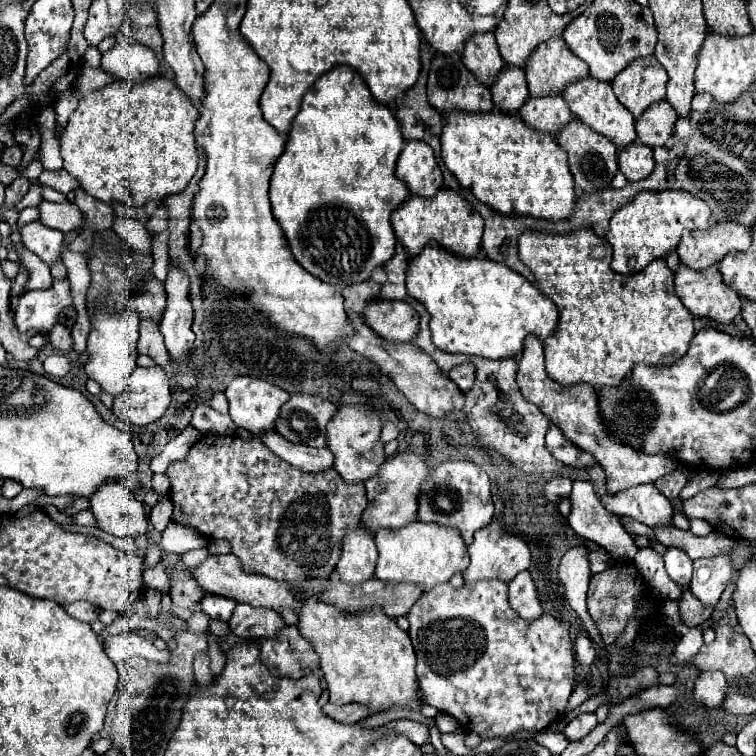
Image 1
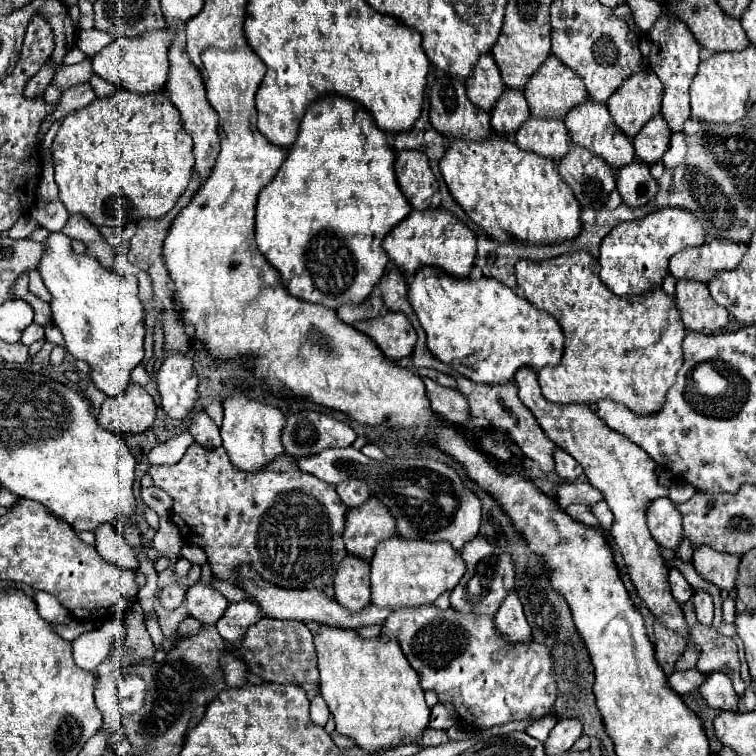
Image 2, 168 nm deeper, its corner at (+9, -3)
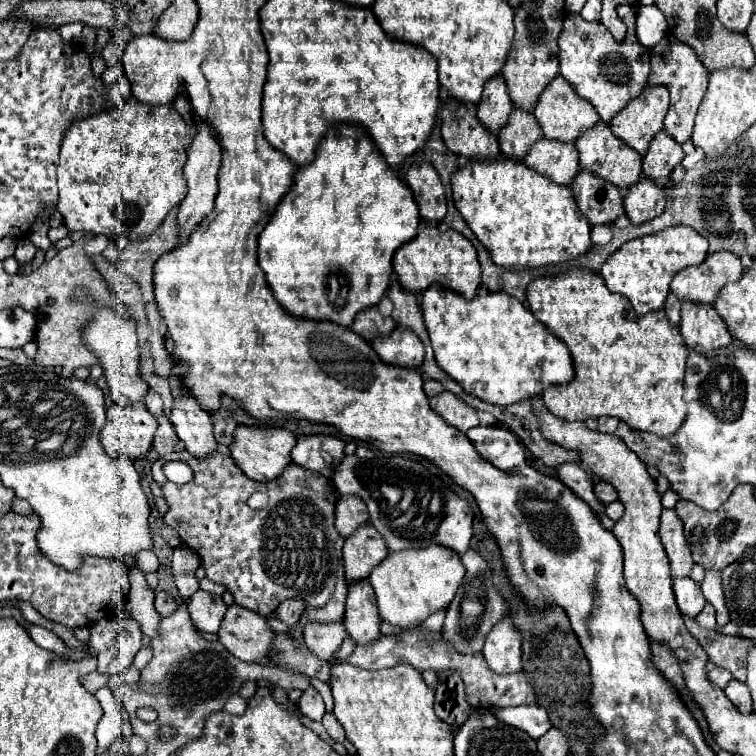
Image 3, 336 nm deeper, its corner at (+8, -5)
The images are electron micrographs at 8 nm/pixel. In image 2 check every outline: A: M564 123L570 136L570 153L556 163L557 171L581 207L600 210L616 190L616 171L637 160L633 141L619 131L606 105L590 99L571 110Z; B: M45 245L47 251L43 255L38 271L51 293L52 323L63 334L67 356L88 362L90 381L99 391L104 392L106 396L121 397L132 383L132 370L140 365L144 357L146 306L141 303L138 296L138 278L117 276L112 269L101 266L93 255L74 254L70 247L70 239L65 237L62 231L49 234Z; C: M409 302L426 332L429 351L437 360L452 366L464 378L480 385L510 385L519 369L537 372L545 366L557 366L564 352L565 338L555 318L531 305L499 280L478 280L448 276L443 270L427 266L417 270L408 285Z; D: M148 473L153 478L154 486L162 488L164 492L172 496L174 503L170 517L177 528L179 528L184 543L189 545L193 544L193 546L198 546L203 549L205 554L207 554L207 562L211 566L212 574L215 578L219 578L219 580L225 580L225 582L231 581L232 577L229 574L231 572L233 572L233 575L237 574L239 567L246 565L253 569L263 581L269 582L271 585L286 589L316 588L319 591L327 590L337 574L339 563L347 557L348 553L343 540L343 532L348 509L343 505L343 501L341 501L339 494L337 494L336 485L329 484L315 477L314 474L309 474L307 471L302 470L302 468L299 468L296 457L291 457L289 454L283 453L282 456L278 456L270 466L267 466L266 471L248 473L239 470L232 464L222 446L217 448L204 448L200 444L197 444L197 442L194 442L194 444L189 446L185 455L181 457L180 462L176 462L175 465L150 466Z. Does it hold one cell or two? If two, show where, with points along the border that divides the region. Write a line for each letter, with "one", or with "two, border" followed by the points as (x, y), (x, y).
A: two, border (570, 143), (585, 147), (600, 157), (615, 171)
B: one
C: one
D: one

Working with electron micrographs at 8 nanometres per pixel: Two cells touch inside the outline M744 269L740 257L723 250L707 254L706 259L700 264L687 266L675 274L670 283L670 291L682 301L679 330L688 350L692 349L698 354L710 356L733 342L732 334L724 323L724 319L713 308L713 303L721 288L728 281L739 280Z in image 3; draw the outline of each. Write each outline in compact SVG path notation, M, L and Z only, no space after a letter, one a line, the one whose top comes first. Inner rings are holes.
M727 250L709 253L700 264L677 272L670 291L682 302L713 305L721 288L728 281L739 280L744 269L734 253Z
M682 302L679 330L687 349L702 355L710 356L733 342L724 319L713 305Z

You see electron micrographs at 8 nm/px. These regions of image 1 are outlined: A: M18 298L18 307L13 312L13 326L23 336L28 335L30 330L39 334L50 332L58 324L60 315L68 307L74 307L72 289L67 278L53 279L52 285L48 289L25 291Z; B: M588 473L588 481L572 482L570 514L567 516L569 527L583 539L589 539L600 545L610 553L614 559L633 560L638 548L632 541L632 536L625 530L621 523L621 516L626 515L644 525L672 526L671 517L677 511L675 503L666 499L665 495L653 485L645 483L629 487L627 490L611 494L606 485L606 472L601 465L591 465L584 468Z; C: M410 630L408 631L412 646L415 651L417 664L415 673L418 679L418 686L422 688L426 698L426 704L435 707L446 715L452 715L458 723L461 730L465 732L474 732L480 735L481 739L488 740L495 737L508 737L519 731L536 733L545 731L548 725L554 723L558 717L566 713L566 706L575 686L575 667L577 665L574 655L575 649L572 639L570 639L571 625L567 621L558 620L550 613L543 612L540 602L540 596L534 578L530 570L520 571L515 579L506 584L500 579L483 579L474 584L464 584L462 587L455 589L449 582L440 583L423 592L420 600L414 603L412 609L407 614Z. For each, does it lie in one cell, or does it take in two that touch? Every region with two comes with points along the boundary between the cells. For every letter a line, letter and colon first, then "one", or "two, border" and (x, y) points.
A: one
B: two, border (588, 481), (591, 483), (595, 494), (603, 506), (609, 512), (620, 516)
C: two, border (509, 584), (507, 588), (507, 601), (522, 618), (534, 619), (543, 612)

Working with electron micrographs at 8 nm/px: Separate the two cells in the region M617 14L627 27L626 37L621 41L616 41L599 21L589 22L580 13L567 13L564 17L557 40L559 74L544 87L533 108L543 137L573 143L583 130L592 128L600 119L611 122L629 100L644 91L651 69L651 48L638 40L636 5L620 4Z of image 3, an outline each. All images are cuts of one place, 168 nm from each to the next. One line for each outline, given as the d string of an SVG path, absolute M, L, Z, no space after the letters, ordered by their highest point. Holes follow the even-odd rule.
M620 4L617 14L627 27L624 40L616 41L604 24L589 22L580 13L567 13L557 40L559 74L572 84L577 95L593 105L601 120L607 123L626 107L629 100L644 91L651 69L651 48L644 47L636 34L636 5Z
M561 74L553 77L548 86L544 87L533 108L533 114L537 118L543 137L571 143L575 142L583 130L592 128L601 119L593 105L589 105L586 99L577 95L576 89L567 83Z

